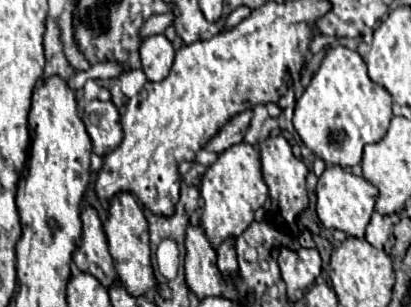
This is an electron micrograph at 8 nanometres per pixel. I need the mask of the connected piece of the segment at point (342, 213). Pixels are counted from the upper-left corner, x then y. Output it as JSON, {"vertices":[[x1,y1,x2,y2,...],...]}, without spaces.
{"vertices":[[339,165,327,167,317,183,317,217,327,229,339,229,351,237,363,239,369,219,375,211,377,195,379,191,367,179,357,177,351,171,341,169]]}

